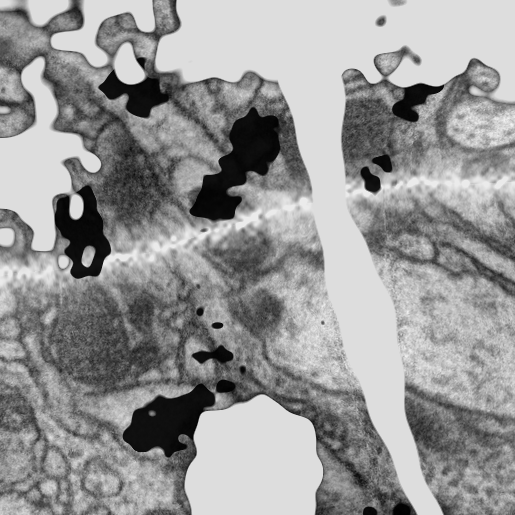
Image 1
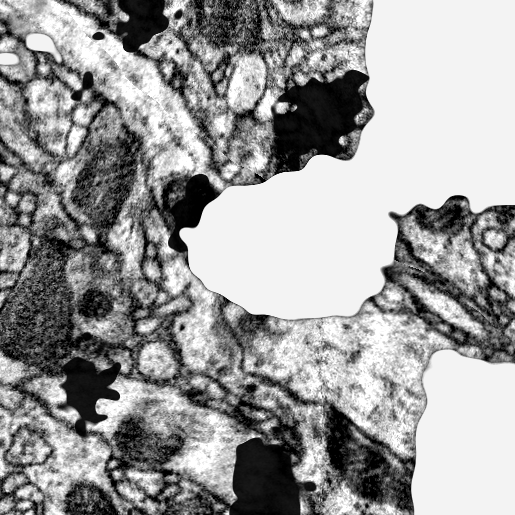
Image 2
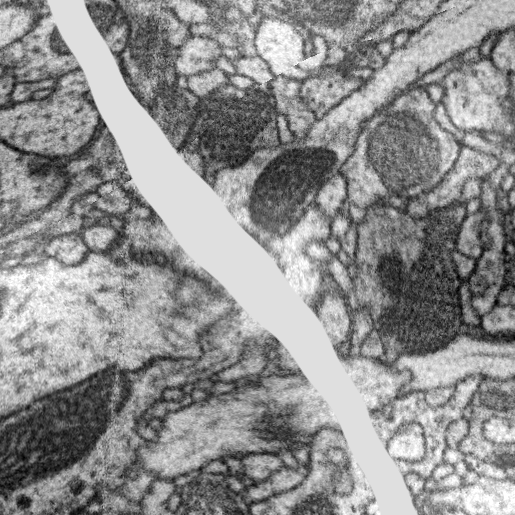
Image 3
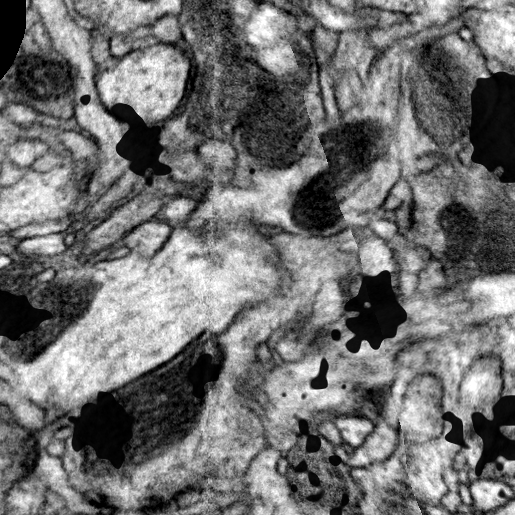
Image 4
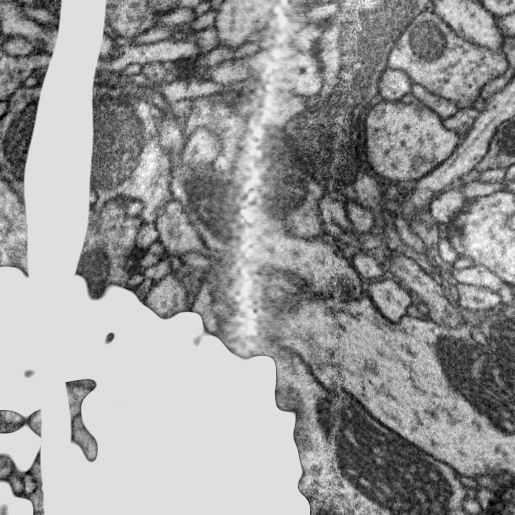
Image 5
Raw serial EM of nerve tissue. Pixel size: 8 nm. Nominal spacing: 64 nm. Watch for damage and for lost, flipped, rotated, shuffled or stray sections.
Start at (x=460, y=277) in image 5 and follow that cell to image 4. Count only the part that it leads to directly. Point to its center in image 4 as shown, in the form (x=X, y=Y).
(x=40, y=228)

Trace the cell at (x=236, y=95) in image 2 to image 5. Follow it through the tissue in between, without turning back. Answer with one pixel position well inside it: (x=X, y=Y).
(x=238, y=17)

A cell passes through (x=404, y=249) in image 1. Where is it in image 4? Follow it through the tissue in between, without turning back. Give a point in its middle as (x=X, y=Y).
(x=178, y=210)

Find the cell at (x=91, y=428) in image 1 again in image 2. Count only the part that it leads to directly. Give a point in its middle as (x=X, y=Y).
(x=8, y=399)

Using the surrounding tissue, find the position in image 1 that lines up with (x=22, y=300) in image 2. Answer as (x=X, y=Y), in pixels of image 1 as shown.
(x=71, y=318)

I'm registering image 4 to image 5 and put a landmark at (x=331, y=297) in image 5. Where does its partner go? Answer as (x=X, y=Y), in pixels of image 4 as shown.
(x=216, y=241)

